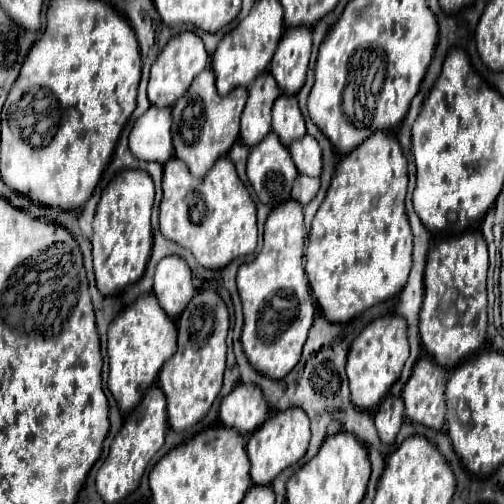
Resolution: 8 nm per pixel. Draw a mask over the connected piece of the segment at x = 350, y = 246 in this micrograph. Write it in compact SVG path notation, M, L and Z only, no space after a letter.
M376 131L336 165L336 173L330 181L326 197L312 221L306 247L306 275L314 299L324 317L332 323L350 321L372 305L378 305L402 291L410 273L414 245L414 235L404 211L406 189L406 159L402 155L400 143L390 133Z

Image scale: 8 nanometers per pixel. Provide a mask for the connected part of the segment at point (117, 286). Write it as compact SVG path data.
M140 169L122 171L102 191L94 217L94 235L92 235L94 275L98 291L102 295L114 295L126 285L136 283L144 275L152 249L152 229L150 229L152 203L154 203L152 179L146 171Z

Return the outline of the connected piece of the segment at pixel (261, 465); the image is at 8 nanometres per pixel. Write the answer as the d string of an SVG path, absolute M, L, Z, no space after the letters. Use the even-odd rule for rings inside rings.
M290 407L288 411L280 411L272 417L268 417L248 439L246 451L248 451L248 459L252 463L250 467L250 477L256 485L270 485L274 481L274 477L284 471L286 467L292 467L294 463L298 463L306 449L308 449L308 441L310 441L310 421L306 417L306 413L300 407Z

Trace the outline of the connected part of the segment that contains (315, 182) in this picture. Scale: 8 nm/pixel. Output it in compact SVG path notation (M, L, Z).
M298 175L296 183L292 187L292 199L296 199L302 205L308 205L314 195L320 189L320 179L318 177L308 177L308 175Z

